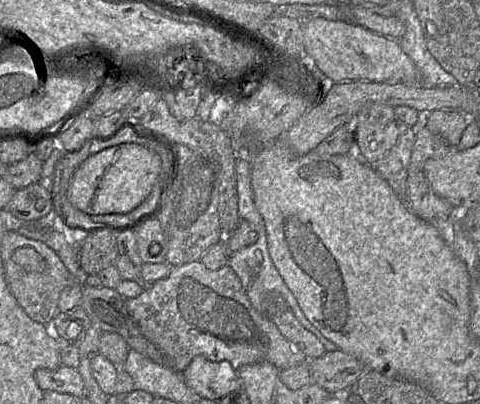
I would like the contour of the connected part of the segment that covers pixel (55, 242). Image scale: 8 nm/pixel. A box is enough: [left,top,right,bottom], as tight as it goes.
[16,224,90,284]

